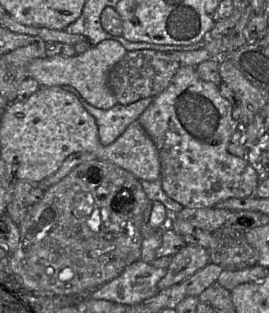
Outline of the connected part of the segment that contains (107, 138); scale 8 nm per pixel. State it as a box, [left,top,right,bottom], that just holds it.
[62,87,154,146]

